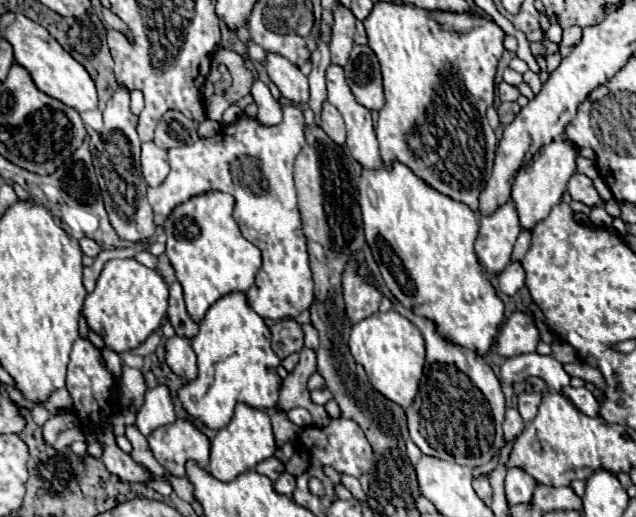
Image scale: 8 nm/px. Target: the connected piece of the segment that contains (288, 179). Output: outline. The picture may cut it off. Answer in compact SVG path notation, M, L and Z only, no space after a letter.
M284 105L284 121L276 127L266 127L242 115L236 123L226 125L210 139L198 139L192 145L170 149L168 177L158 187L148 187L148 201L154 209L156 225L164 225L166 217L180 203L196 195L222 191L234 197L234 219L242 235L262 251L262 267L254 285L246 291L246 299L268 323L284 317L298 317L312 303L314 283L292 179L294 159L302 143L304 115L298 105Z

